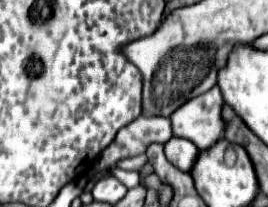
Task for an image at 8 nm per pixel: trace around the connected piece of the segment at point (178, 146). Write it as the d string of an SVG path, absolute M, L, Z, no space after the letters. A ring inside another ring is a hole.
M174 137L174 139L168 139L164 143L164 155L166 159L178 167L180 171L190 171L192 167L192 159L196 159L196 147L192 147L192 141L188 139L180 139L180 137Z

